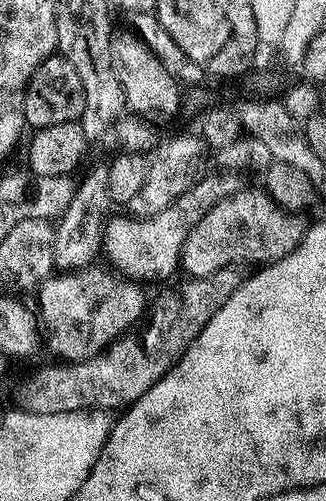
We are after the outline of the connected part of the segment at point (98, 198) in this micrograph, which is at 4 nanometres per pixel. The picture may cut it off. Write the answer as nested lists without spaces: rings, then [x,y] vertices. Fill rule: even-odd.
[[[108,164],[97,165],[85,178],[77,181],[77,190],[67,207],[67,211],[61,214],[53,231],[53,252],[51,261],[61,271],[80,271],[88,269],[99,257],[101,248],[101,235],[103,222],[111,209],[111,202],[107,195],[107,171]]]

